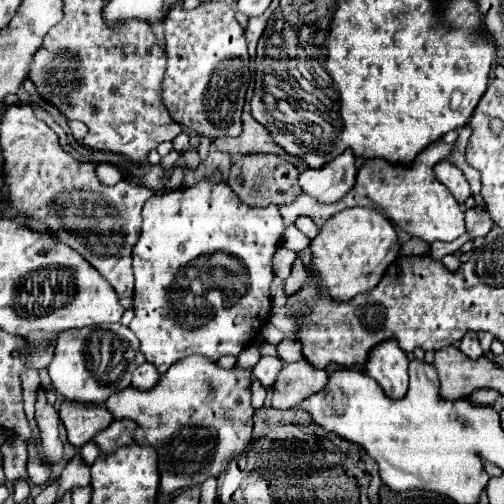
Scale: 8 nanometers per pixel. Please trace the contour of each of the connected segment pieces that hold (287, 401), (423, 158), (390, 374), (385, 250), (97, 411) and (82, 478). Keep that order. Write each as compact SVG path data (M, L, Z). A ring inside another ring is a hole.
M307 360L287 364L275 386L273 386L273 408L293 408L311 394L317 394L325 388L329 374L325 370L311 368Z
M435 142L417 156L411 168L397 168L383 160L367 160L357 174L357 184L361 184L367 190L367 196L389 214L397 228L409 232L411 236L423 238L425 242L451 242L465 234L463 210L459 208L459 202L453 198L453 194L443 184L439 184L437 178L431 178L433 168L425 166L435 166L447 160L453 148L453 144Z
M395 340L387 342L389 344L379 344L379 348L371 352L371 360L363 364L363 370L373 380L377 380L377 384L389 398L401 400L409 390L409 376L407 376L409 358L399 348L399 344L395 344Z
M347 208L329 218L319 234L311 240L311 272L319 276L319 288L323 288L333 300L347 302L357 294L371 292L387 266L399 254L399 240L393 224L371 208Z
M63 402L59 408L59 416L67 430L67 440L81 448L95 436L95 432L101 432L113 422L111 412L101 404L79 404L79 402Z
M75 456L61 472L59 476L59 492L57 492L57 498L63 498L65 492L73 490L73 488L79 488L79 486L89 486L89 466L85 466L81 462L79 456Z

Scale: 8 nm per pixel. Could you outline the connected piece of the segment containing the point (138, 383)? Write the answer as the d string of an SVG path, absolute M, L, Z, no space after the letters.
M145 362L141 364L139 368L135 368L135 376L133 376L133 382L131 386L133 388L141 388L141 390L151 390L155 384L159 382L159 372L153 364Z

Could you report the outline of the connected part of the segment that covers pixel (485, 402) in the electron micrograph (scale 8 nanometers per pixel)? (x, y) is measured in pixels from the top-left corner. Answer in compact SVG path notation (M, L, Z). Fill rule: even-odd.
M479 390L479 392L473 392L469 396L469 402L475 404L475 406L491 406L495 402L499 394L497 392L487 392L487 390Z

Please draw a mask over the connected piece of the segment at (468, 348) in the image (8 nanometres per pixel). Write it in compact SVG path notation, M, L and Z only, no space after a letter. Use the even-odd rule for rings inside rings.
M467 332L467 336L461 340L459 348L461 348L461 352L463 352L467 358L471 358L471 360L477 360L479 356L483 356L483 350L481 350L481 344L479 344L475 332Z

